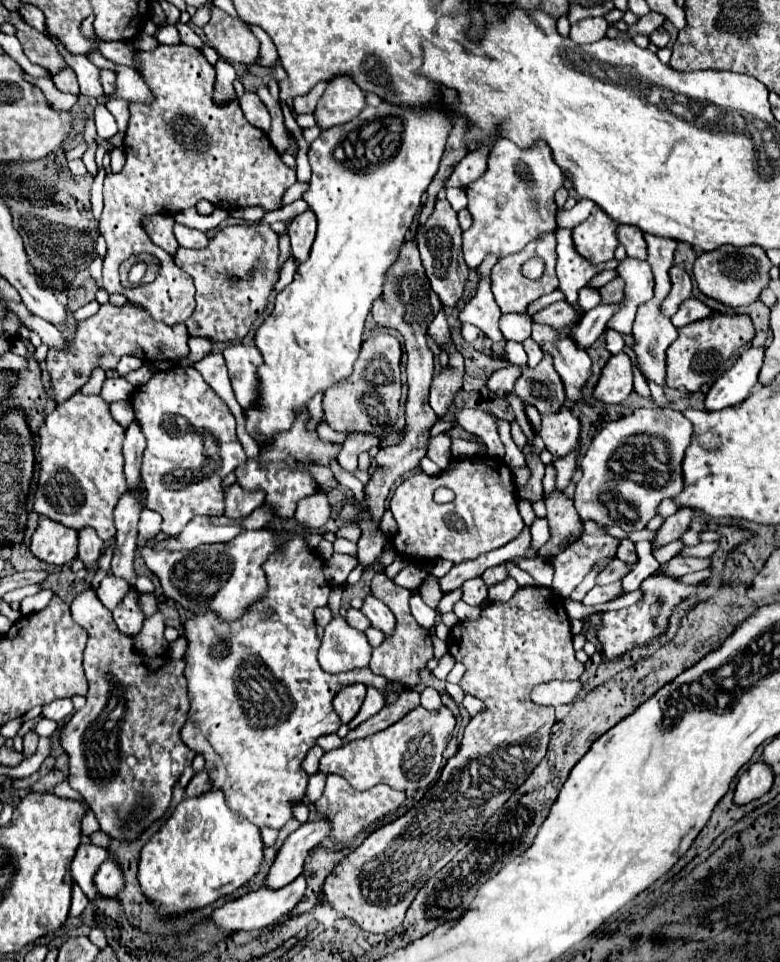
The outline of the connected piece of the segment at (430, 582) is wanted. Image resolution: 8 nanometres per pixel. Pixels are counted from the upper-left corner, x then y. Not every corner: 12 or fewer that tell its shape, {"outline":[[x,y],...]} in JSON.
{"outline":[[428,574],[420,592],[431,608],[439,604],[443,592],[438,578]]}

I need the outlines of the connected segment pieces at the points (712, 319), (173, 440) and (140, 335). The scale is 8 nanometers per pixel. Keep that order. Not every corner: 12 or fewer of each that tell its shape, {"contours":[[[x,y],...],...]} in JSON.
{"contours":[[[747,314],[677,330],[665,386],[699,390],[755,338]],[[193,366],[133,394],[145,506],[177,536],[247,460]],[[109,302],[79,322],[69,350],[49,350],[47,408],[95,366],[189,354],[185,324]]]}

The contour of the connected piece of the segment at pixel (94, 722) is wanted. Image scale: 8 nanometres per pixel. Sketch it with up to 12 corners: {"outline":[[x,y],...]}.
{"outline":[[91,586],[87,704],[61,744],[105,834],[135,840],[195,758],[185,660],[137,652]]}

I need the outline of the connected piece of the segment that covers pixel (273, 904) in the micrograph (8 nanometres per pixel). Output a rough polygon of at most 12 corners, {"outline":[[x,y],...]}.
{"outline":[[305,876],[279,890],[259,888],[211,912],[215,926],[263,930],[287,916]]}

